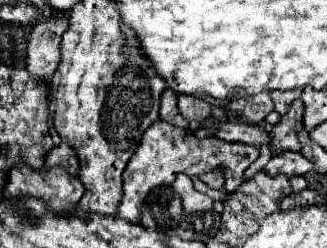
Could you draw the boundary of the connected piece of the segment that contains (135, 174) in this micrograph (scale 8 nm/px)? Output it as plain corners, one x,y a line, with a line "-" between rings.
156,121
150,125
150,129
144,133
136,153
128,161
124,173
122,173
122,183
124,183
124,195
118,207
118,217
130,223
140,223
140,207
148,193
154,187
160,185
170,185
176,175
186,173
188,177
198,177
200,173
212,171
216,167
222,167
226,171
226,187
218,191
216,201
226,201
230,193
234,193
242,183
244,183
244,171
258,159
258,149
254,145
244,145
244,143
228,143
220,141
216,137
190,137
190,141
184,141
188,135
186,129
174,127
166,121

